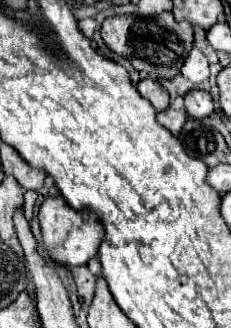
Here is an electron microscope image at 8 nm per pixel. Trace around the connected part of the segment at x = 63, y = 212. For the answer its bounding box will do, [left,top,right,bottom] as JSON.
[38,194,104,266]

